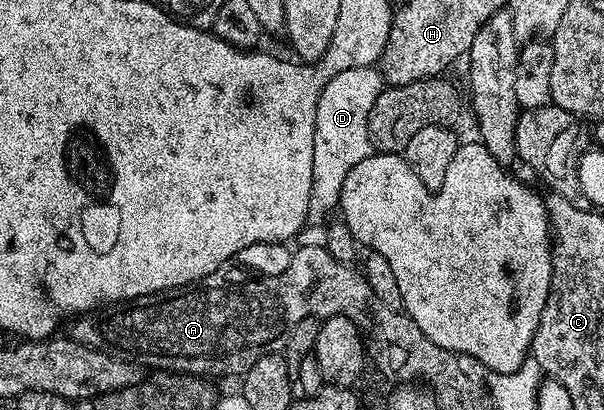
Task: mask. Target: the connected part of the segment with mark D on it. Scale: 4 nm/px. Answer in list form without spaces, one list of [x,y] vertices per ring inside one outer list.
[[[378,67],[354,68],[341,70],[341,74],[330,77],[327,85],[317,92],[317,122],[313,134],[313,186],[309,198],[307,219],[311,222],[326,221],[327,212],[335,212],[339,203],[341,186],[345,186],[345,178],[349,178],[349,170],[357,166],[357,162],[365,162],[365,158],[373,155],[371,139],[369,138],[369,110],[373,110],[373,102],[383,92],[385,81]]]

